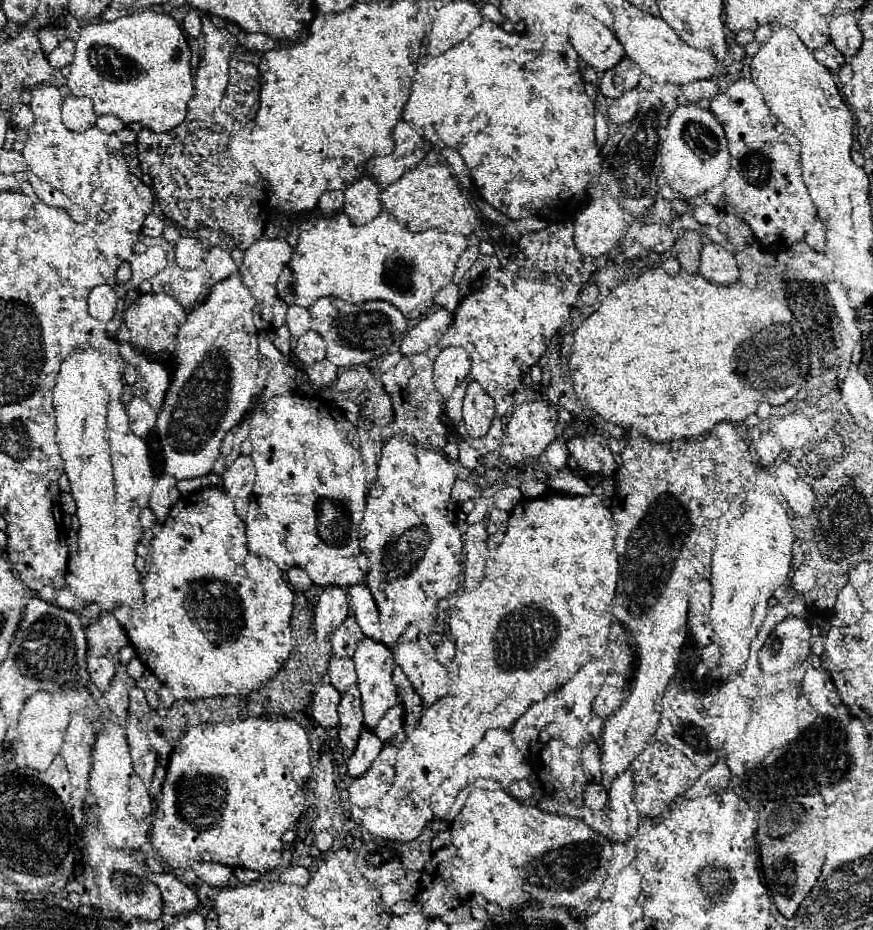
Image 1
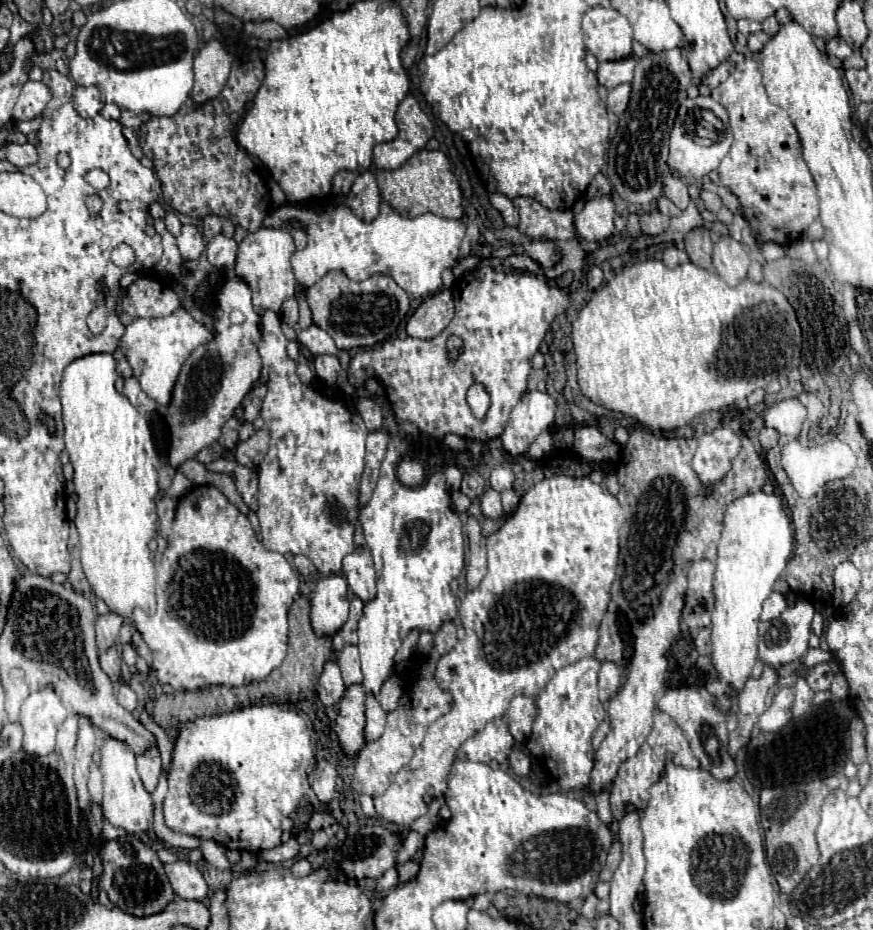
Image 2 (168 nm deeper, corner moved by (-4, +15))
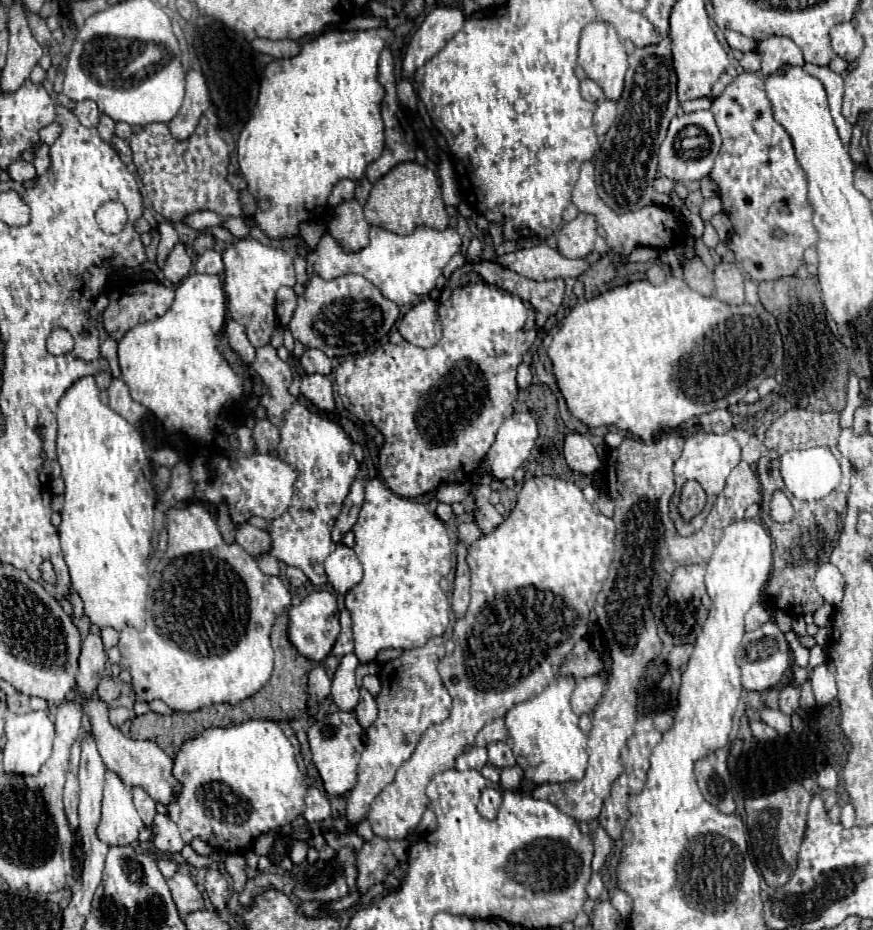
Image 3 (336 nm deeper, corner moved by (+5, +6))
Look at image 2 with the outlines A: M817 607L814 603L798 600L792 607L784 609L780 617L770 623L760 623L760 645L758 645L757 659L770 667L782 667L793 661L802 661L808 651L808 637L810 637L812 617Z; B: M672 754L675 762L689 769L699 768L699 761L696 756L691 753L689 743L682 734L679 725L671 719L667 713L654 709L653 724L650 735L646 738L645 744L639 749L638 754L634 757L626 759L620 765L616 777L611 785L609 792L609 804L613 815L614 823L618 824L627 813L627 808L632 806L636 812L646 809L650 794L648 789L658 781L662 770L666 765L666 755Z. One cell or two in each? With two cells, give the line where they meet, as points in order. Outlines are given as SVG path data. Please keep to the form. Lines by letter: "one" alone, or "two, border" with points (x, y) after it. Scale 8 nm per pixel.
A: one
B: one

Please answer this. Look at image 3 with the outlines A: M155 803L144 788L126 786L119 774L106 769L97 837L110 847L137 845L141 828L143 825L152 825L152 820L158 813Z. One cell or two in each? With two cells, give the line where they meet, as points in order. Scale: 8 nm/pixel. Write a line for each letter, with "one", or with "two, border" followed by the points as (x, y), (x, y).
A: two, border (131, 787), (132, 802), (144, 824)

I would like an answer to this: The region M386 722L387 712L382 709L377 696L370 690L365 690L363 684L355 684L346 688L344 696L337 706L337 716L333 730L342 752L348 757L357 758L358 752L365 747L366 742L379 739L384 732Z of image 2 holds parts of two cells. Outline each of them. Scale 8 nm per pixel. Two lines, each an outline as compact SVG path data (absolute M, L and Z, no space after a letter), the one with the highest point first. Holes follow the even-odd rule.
M363 684L347 687L337 706L333 730L343 753L357 758L366 745L365 688Z
M365 690L365 738L367 742L379 739L387 722L387 712L382 709L377 696Z

